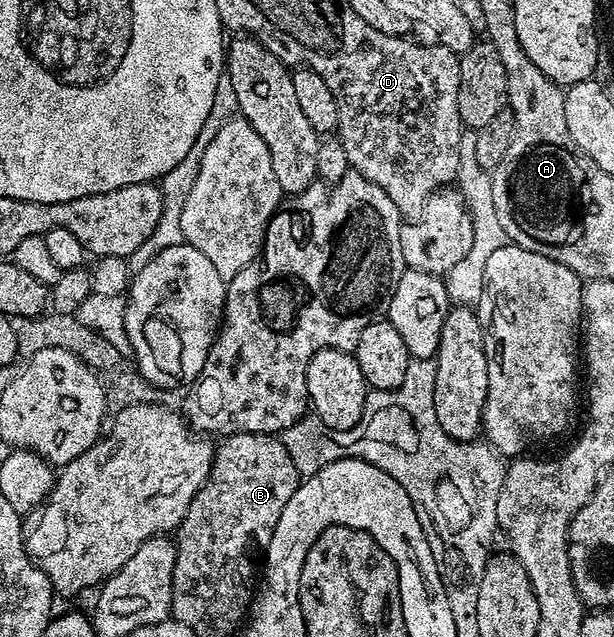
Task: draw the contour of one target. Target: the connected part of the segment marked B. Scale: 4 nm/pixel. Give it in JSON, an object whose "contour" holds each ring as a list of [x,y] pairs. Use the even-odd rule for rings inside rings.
{"contour":[[[229,433],[215,447],[209,478],[193,494],[181,524],[175,529],[177,560],[173,569],[173,592],[177,601],[205,601],[215,613],[229,619],[244,618],[253,599],[253,558],[260,556],[269,546],[279,513],[297,492],[299,476],[291,461],[291,453],[282,445],[280,438],[251,433]]]}

